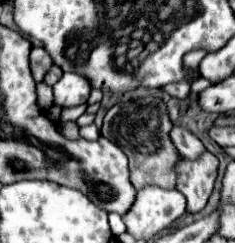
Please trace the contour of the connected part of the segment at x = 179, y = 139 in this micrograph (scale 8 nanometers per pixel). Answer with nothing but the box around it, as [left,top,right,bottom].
[170,126,204,160]

